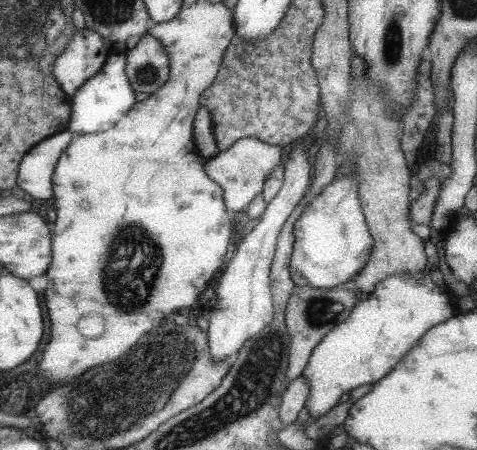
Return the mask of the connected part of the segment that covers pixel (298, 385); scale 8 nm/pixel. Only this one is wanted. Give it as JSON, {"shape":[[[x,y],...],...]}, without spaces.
{"shape":[[[299,376],[286,386],[282,391],[281,405],[277,410],[282,422],[282,429],[296,421],[298,412],[305,406],[308,398],[309,387],[305,378]]]}

